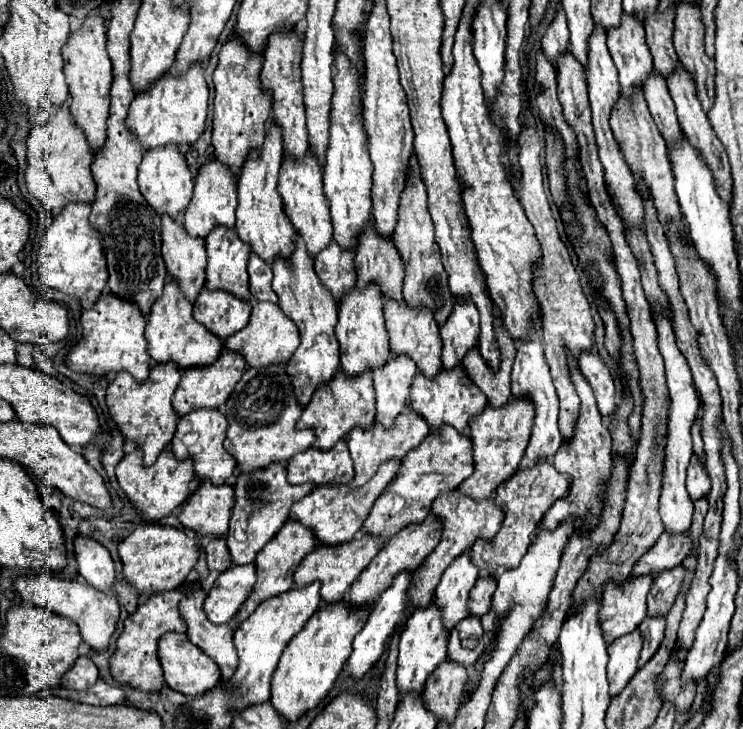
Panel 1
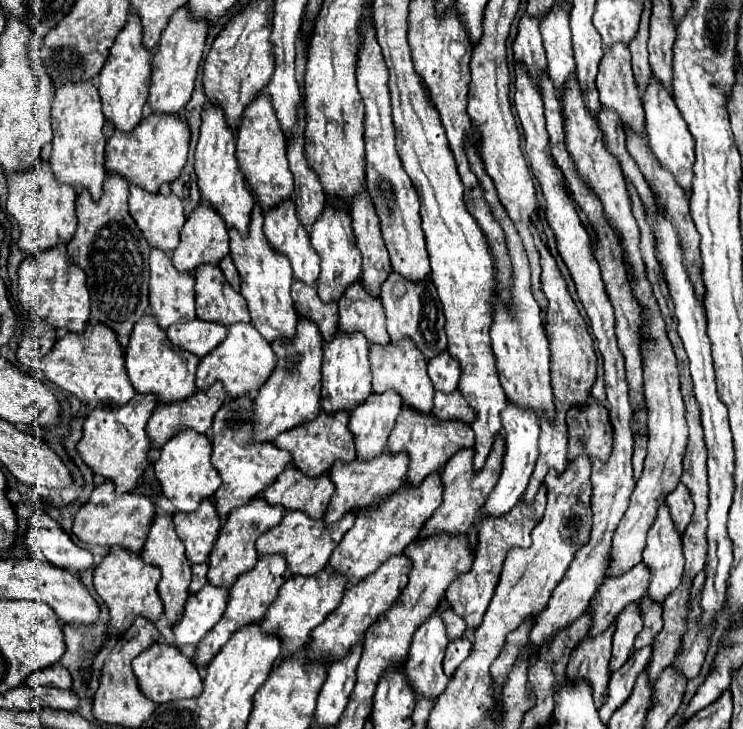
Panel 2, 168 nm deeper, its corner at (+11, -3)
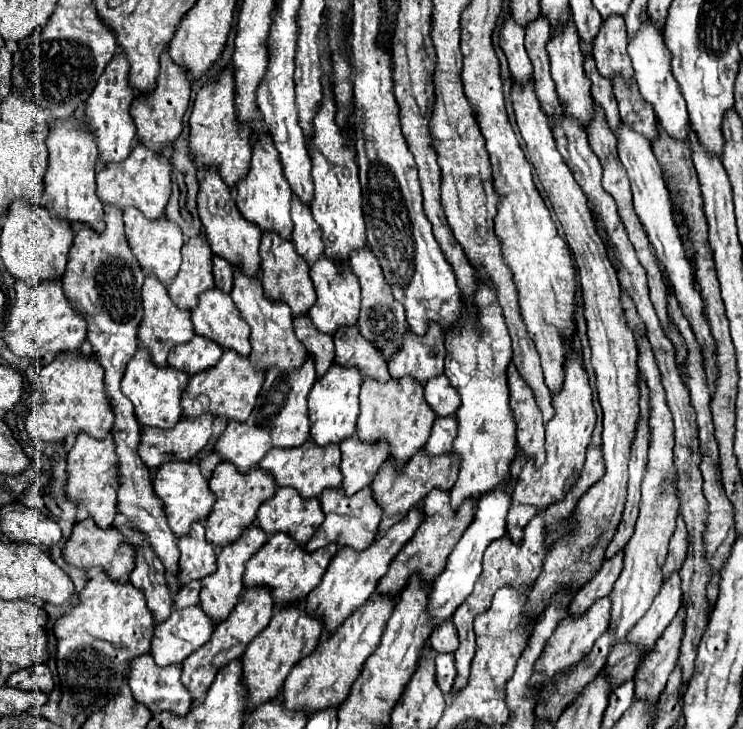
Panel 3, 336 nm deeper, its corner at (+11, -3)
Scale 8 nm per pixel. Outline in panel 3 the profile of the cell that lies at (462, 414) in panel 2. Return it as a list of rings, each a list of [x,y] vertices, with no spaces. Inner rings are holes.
[[[455,415],[435,417],[435,423],[433,423],[433,429],[431,429],[429,441],[425,445],[425,451],[433,457],[449,453],[455,437],[457,437],[457,417]]]

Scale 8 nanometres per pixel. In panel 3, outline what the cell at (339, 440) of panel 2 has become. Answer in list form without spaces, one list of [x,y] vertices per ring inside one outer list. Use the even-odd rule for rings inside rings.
[[[311,439],[305,441],[301,447],[273,447],[265,459],[259,461],[263,469],[267,469],[277,485],[289,485],[295,487],[305,499],[309,497],[319,497],[325,487],[339,487],[341,485],[341,451],[337,443],[329,443],[325,447],[313,443]]]

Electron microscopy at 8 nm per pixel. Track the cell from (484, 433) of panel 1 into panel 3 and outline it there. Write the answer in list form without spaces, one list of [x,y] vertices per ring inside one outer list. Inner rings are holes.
[[[437,487],[423,499],[421,505],[425,507],[425,519],[423,519],[421,527],[415,531],[415,535],[411,537],[411,541],[395,555],[395,559],[389,565],[387,575],[381,577],[381,581],[377,585],[379,593],[397,595],[415,571],[421,573],[423,581],[433,581],[437,575],[441,575],[449,553],[453,551],[453,547],[457,545],[457,541],[461,539],[461,535],[465,533],[465,529],[473,521],[473,513],[475,513],[473,499],[465,499],[459,509],[453,509],[449,503],[449,489],[437,489]]]

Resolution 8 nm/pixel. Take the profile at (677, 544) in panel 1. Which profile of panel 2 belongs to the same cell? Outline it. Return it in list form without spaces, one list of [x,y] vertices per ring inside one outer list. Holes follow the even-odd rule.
[[[637,563],[627,575],[605,579],[589,601],[589,611],[593,611],[593,623],[589,635],[599,635],[615,621],[615,617],[629,603],[641,599],[647,593],[649,569],[643,563]]]

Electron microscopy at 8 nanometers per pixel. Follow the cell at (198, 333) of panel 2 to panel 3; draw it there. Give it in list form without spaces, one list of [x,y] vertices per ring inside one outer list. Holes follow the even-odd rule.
[[[195,335],[191,341],[171,347],[167,363],[171,367],[183,369],[189,375],[195,375],[207,367],[213,367],[223,353],[223,347],[219,343],[213,343],[211,339],[203,339],[201,335]]]

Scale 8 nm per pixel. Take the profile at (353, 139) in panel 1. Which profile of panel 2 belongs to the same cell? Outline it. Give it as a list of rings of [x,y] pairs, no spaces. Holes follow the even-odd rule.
[[[339,201],[327,203],[321,217],[311,227],[309,237],[311,237],[313,249],[321,257],[321,275],[317,281],[319,299],[325,303],[339,301],[345,295],[345,289],[361,279],[361,253],[357,251],[357,245],[355,245],[349,211]]]

